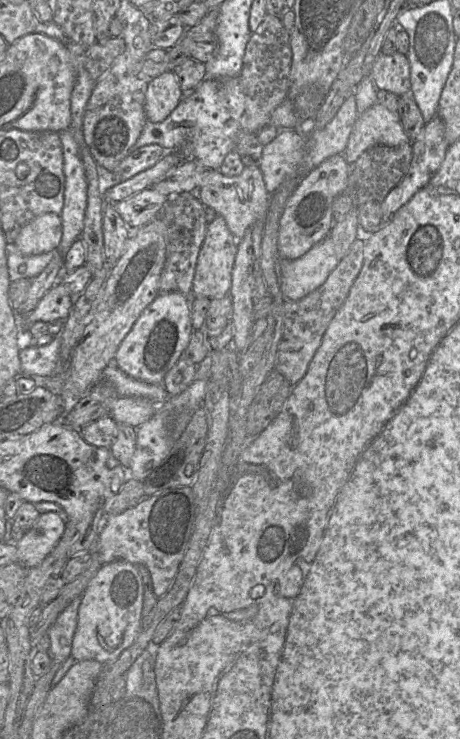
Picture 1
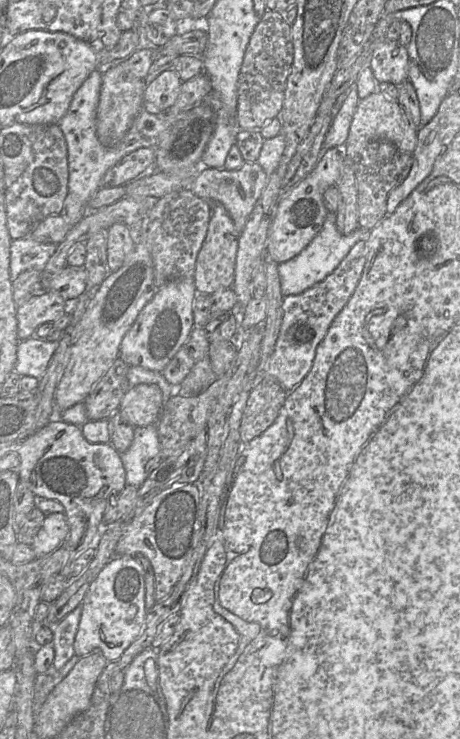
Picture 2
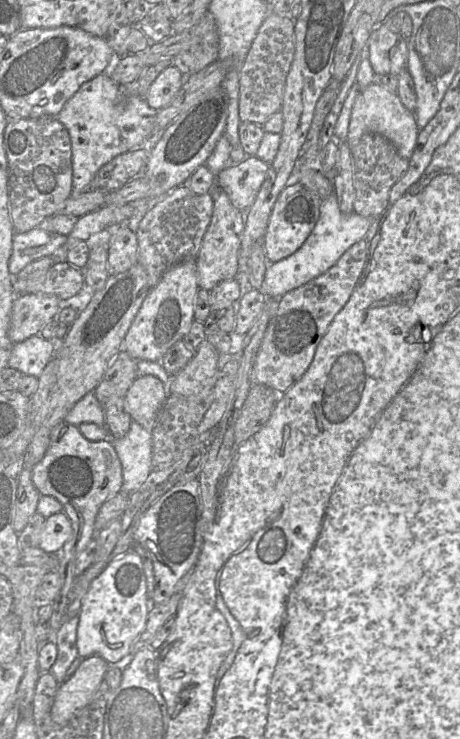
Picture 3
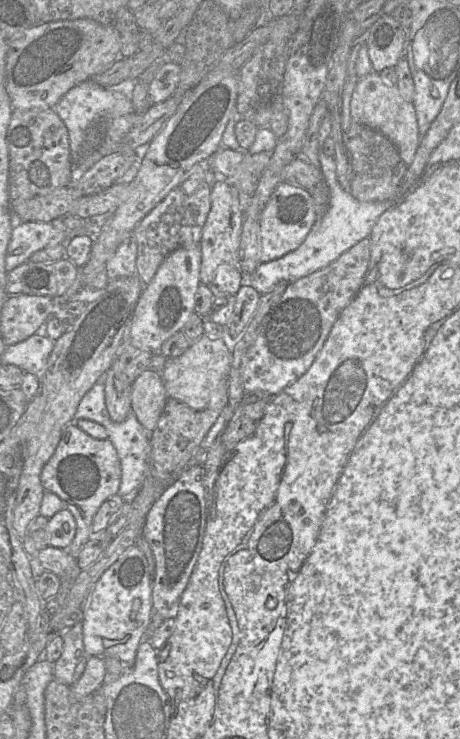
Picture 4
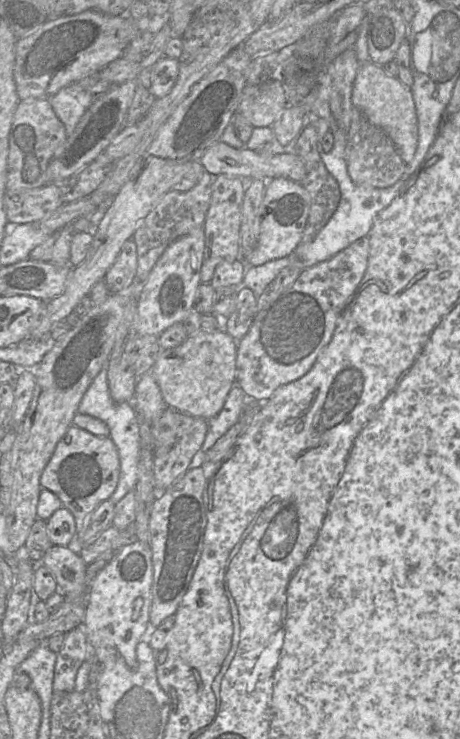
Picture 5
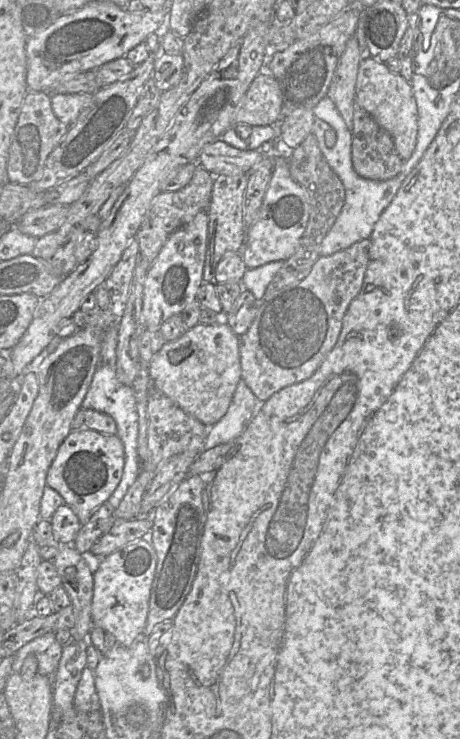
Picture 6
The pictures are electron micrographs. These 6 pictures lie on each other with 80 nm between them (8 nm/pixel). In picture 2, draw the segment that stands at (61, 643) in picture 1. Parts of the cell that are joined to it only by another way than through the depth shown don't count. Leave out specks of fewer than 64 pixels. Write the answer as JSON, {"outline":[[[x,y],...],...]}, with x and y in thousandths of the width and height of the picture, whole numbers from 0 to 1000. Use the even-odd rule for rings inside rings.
{"outline":[[[178,819],[143,832],[115,851],[113,874],[117,877],[115,899],[104,911],[126,908],[163,886],[161,867],[176,836]]]}

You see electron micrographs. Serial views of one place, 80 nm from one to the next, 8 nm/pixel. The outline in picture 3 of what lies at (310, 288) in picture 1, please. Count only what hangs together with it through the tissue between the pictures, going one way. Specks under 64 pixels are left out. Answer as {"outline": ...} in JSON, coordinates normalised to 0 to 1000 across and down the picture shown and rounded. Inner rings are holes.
{"outline":[[[720,261],[698,272],[693,295],[657,333],[635,345],[583,357],[570,388],[561,392],[567,392],[583,405],[607,405],[620,396],[700,372],[767,330],[793,323],[809,298],[772,287],[746,288],[737,281],[730,264]]]}

